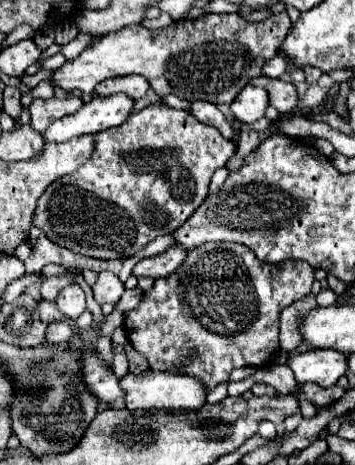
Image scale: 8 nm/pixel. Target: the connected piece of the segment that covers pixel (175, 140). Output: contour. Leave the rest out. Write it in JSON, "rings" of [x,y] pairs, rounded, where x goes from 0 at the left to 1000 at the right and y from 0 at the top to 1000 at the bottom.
{"rings":[[[431,224],[431,228],[414,228],[403,232],[397,241],[386,245],[369,245],[335,275],[307,275],[301,284],[268,292],[273,297],[273,310],[268,310],[268,335],[256,335],[256,344],[223,361],[223,370],[206,370],[200,378],[183,378],[177,387],[155,387],[155,396],[144,396],[132,404],[132,413],[121,413],[121,422],[110,426],[110,439],[104,439],[104,452],[99,452],[99,469],[93,469],[93,482],[104,490],[115,490],[138,516],[149,516],[155,525],[166,529],[183,529],[217,546],[234,546],[234,551],[256,551],[256,555],[285,555],[285,559],[352,559],[375,546],[386,546],[392,538],[403,538],[425,516],[459,508],[459,503],[482,503],[493,499],[504,486],[521,482],[521,473],[561,447],[561,439],[583,426],[583,409],[589,409],[589,391],[594,391],[594,378],[606,366],[628,361],[639,353],[639,344],[656,335],[662,327],[662,305],[656,301],[639,301],[623,292],[623,284],[606,275],[606,271],[583,271],[583,267],[566,267],[538,241],[527,237],[493,237],[493,232],[476,232],[465,224]]]}

